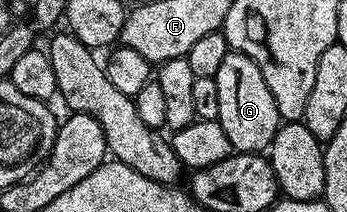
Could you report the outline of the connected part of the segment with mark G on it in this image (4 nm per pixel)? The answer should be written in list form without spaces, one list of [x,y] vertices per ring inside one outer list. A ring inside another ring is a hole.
[[[230,49],[215,78],[219,85],[217,122],[223,125],[223,133],[227,133],[227,141],[231,141],[234,152],[264,152],[272,145],[283,120],[275,105],[275,97],[271,97],[271,89],[267,89],[267,81],[263,81],[263,73],[259,73],[259,65],[255,65],[251,57]]]

